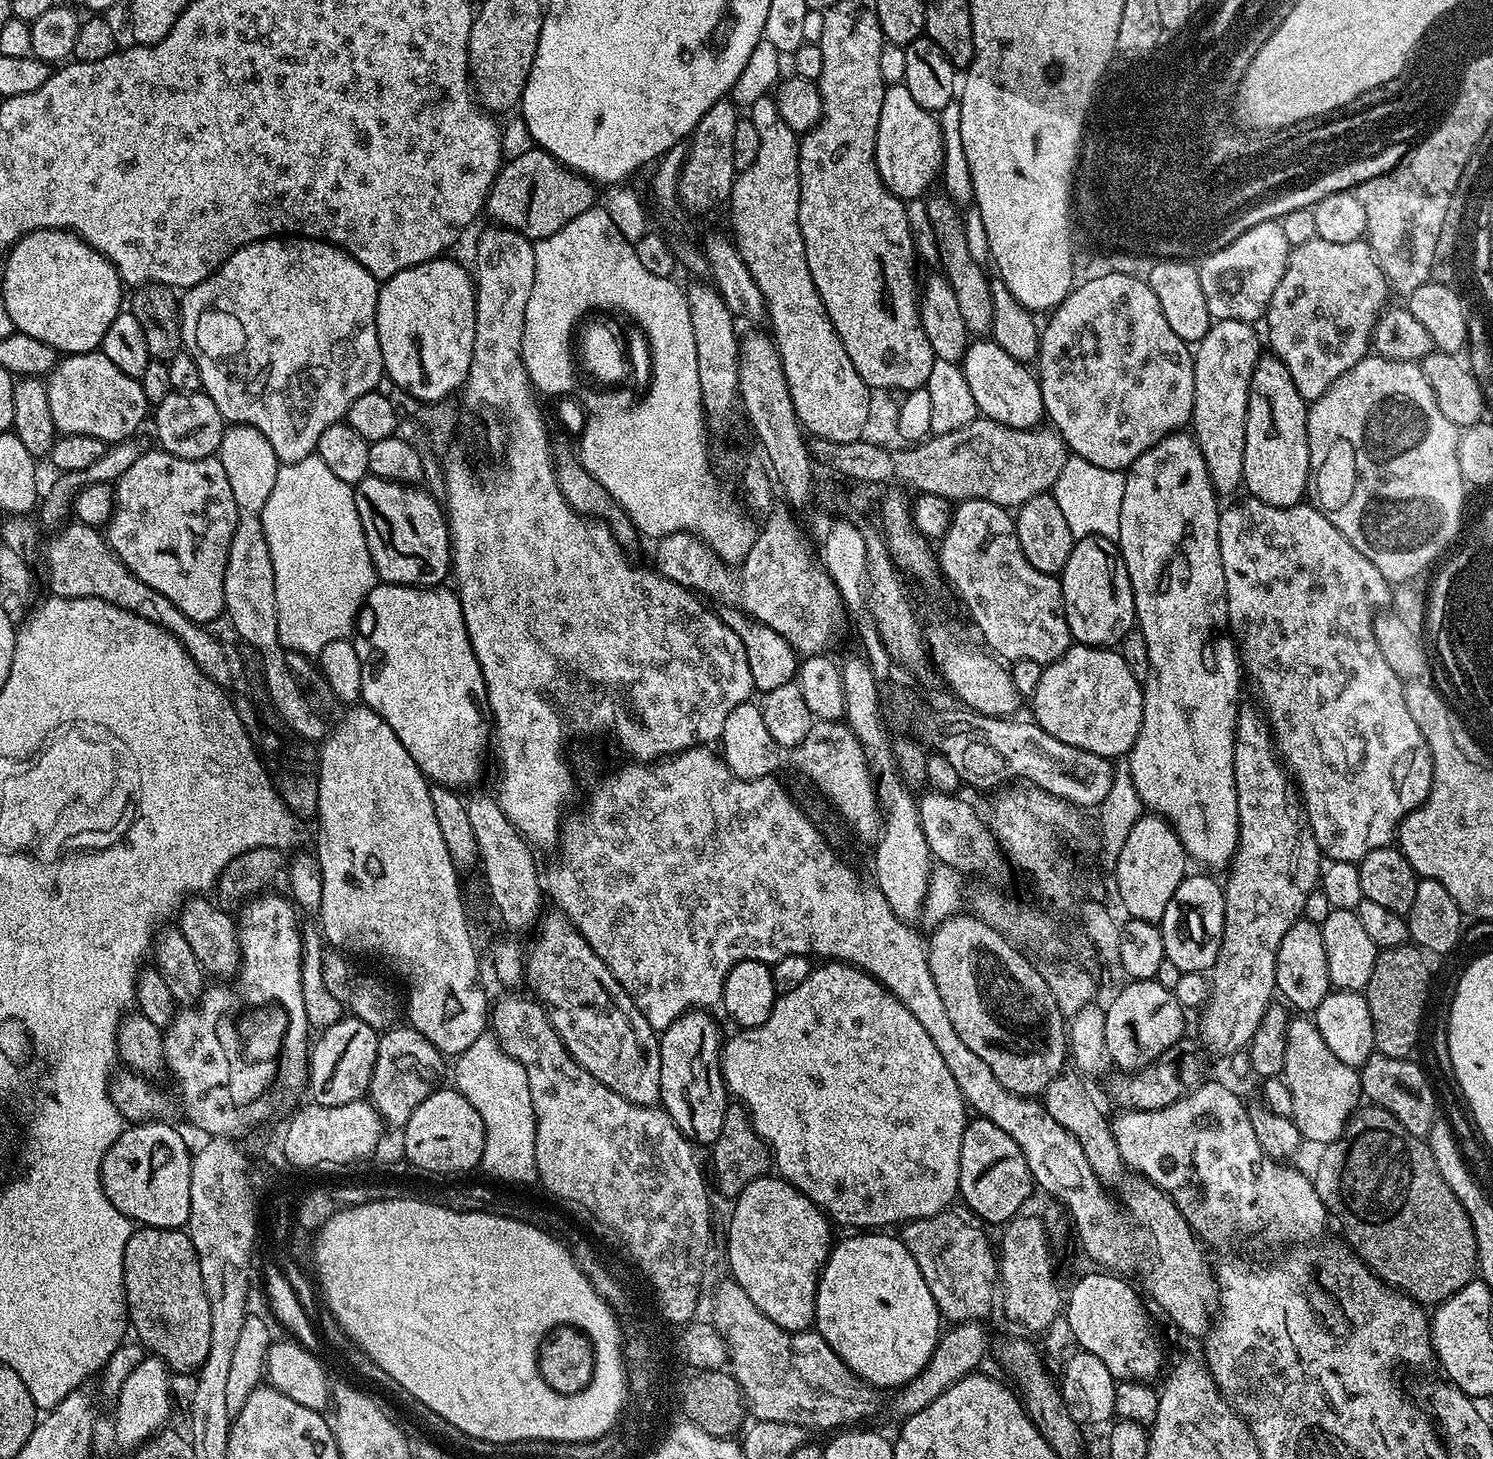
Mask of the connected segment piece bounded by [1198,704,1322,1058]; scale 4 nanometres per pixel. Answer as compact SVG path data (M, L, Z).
M1244 704L1237 709L1234 780L1235 792L1238 794L1240 833L1236 852L1232 855L1232 863L1226 872L1228 884L1223 885L1222 946L1218 946L1218 958L1210 969L1208 999L1198 1012L1199 1043L1205 1049L1208 1047L1214 1055L1223 1058L1230 1057L1240 1049L1248 1048L1267 1008L1274 1003L1278 946L1282 946L1282 937L1285 936L1286 930L1290 930L1290 926L1294 926L1294 922L1303 917L1306 898L1317 891L1322 871L1322 853L1314 834L1309 830L1308 817L1304 812L1299 791L1281 764L1271 729L1263 715L1254 706L1253 708Z

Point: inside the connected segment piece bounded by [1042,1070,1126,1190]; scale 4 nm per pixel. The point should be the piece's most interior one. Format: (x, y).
(1067, 1100)

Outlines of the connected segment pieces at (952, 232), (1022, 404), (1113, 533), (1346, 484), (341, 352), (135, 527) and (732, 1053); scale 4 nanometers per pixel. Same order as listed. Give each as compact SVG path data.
M946 194L927 197L928 224L936 235L936 248L940 251L940 264L943 275L947 276L954 295L958 298L958 307L966 322L969 333L988 334L992 330L992 288L990 276L984 273L982 265L976 261L972 248L968 245L968 236L964 233L964 224L955 200Z
M976 338L964 350L966 386L974 394L976 411L983 419L1011 428L1034 428L1045 419L1039 379L1027 363L1010 358L991 338Z
M1069 455L1050 495L1058 502L1058 507L1070 526L1070 534L1076 540L1101 536L1107 540L1119 541L1124 477L1123 471L1106 470L1102 466L1094 466L1094 462L1086 462L1086 458Z
M1369 354L1360 359L1357 364L1350 366L1342 378L1338 378L1317 400L1308 404L1308 449L1310 450L1310 488L1316 491L1315 507L1346 538L1350 538L1350 546L1354 550L1362 550L1374 566L1383 574L1389 582L1407 582L1419 577L1420 571L1430 568L1432 556L1438 555L1440 548L1447 544L1459 526L1456 524L1458 518L1458 491L1465 486L1464 475L1458 466L1458 446L1460 445L1460 432L1450 418L1438 410L1438 402L1434 398L1434 390L1430 390L1430 382L1426 378L1423 367L1416 362L1398 362L1390 358L1382 358L1375 354Z
M269 238L259 240L253 244L247 244L239 248L234 254L230 254L230 258L226 258L226 262L222 262L216 271L211 272L209 276L202 282L198 282L194 287L187 289L179 297L180 322L181 322L181 342L183 351L188 352L194 358L194 362L198 362L198 374L202 374L202 391L214 402L214 406L218 406L218 410L222 414L222 418L229 424L249 424L254 426L254 430L258 430L262 434L266 434L266 442L270 442L270 446L274 446L274 454L280 460L281 464L293 464L294 462L302 462L302 458L313 455L318 446L318 438L322 438L322 430L326 430L330 426L341 423L347 417L350 406L354 406L357 398L362 398L362 394L377 391L379 380L384 376L384 363L382 362L382 350L378 346L378 326L376 325L376 307L378 306L378 294L380 293L380 284L371 276L364 267L356 261L351 254L344 251L343 248L328 243L327 240L314 240L311 238Z
M146 450L143 452L138 458L138 462L134 462L134 466L130 466L130 470L126 470L126 474L122 474L122 478L115 481L112 517L108 519L106 525L106 539L117 558L120 559L137 578L142 582L146 582L146 586L158 590L158 594L166 594L166 598L170 598L170 602L174 602L174 606L178 606L178 610L182 610L182 614L186 614L186 618L208 626L213 623L211 620L216 620L219 616L221 619L222 613L224 612L226 558L230 554L230 544L234 538L234 530L240 524L238 506L234 506L234 493L230 491L230 478L226 478L226 469L223 468L222 462L216 456L207 456L206 458L191 460L190 458L178 458L174 454L163 450L155 451L156 452Z
M824 962L821 966L813 967L810 978L806 978L806 982L802 982L795 990L789 992L781 992L777 995L774 1006L770 1010L770 1018L766 1018L766 1022L762 1022L762 1026L754 1026L753 1028L740 1028L732 1037L723 1041L720 1049L720 1072L724 1075L724 1084L728 1087L729 1093L739 1103L748 1109L748 1117L752 1120L752 1128L764 1140L770 1149L771 1159L774 1161L775 1171L781 1180L787 1184L793 1184L802 1194L806 1194L806 1198L810 1198L810 1202L814 1202L827 1215L829 1221L835 1222L837 1225L849 1224L852 1230L884 1230L887 1224L896 1224L895 1226L903 1226L910 1220L931 1220L938 1213L945 1211L949 1207L948 1204L952 1199L957 1199L960 1190L960 1151L962 1150L962 1134L964 1133L964 1125L966 1123L966 1105L962 1090L958 1090L958 1082L954 1082L954 1074L950 1074L950 1069L946 1066L946 1062L942 1062L942 1054L938 1054L938 1050L934 1046L934 1042L930 1042L930 1034L926 1034L922 1022L918 1022L918 1018L914 1018L914 1014L910 1014L910 1010L906 1010L906 1006L902 1006L902 1002L896 996L892 995L879 980L875 980L860 968L855 968L852 964L843 962Z

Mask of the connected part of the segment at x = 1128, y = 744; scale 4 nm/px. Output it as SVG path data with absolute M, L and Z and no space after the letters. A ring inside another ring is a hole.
M1073 643L1064 653L1047 665L1038 682L1038 690L1030 697L1031 719L1038 727L1046 730L1053 738L1058 738L1069 746L1107 758L1127 757L1138 738L1144 713L1144 689L1141 681L1130 674L1130 666L1120 657L1119 651L1111 647L1091 648L1089 644Z

